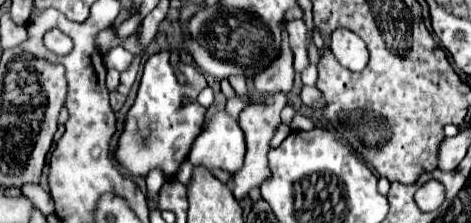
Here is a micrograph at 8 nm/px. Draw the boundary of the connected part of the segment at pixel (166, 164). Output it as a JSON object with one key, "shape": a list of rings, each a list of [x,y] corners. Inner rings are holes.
{"shape":[[[160,51],[148,57],[148,61],[144,63],[136,101],[126,113],[124,131],[118,139],[118,147],[114,153],[118,163],[128,169],[128,175],[134,181],[144,179],[152,169],[160,169],[162,175],[166,175],[166,179],[170,181],[182,161],[186,161],[196,135],[202,133],[206,107],[202,107],[196,97],[208,83],[196,67],[184,63],[178,69],[186,77],[186,83],[178,83],[176,73],[168,63],[168,57],[168,51]],[[184,97],[188,97],[190,103],[184,105]]]}

